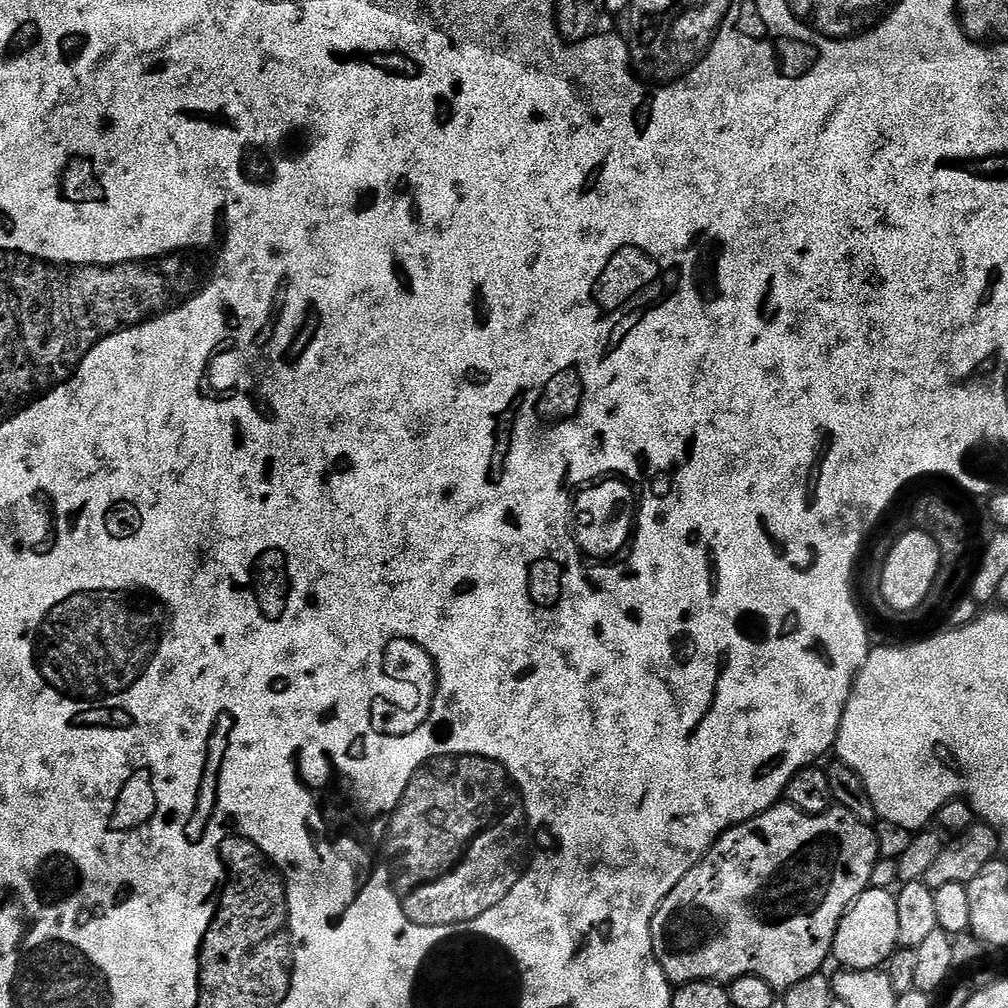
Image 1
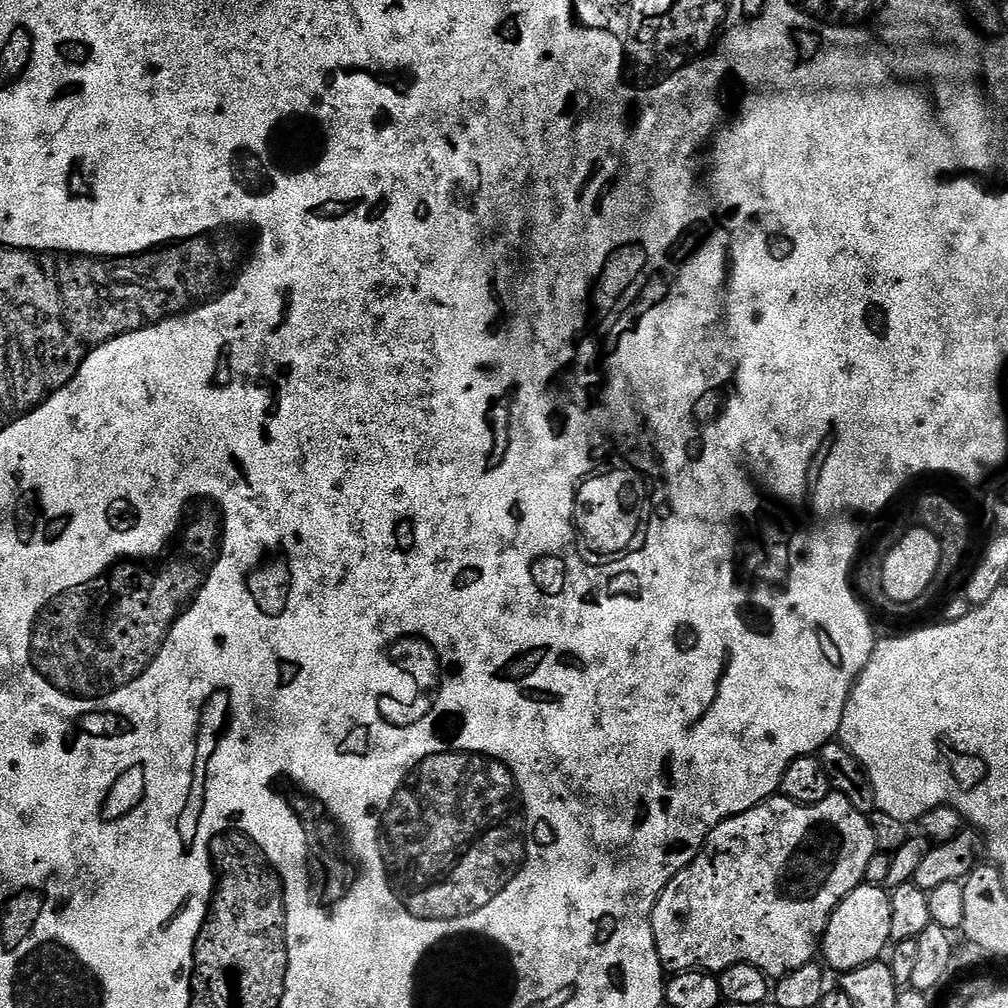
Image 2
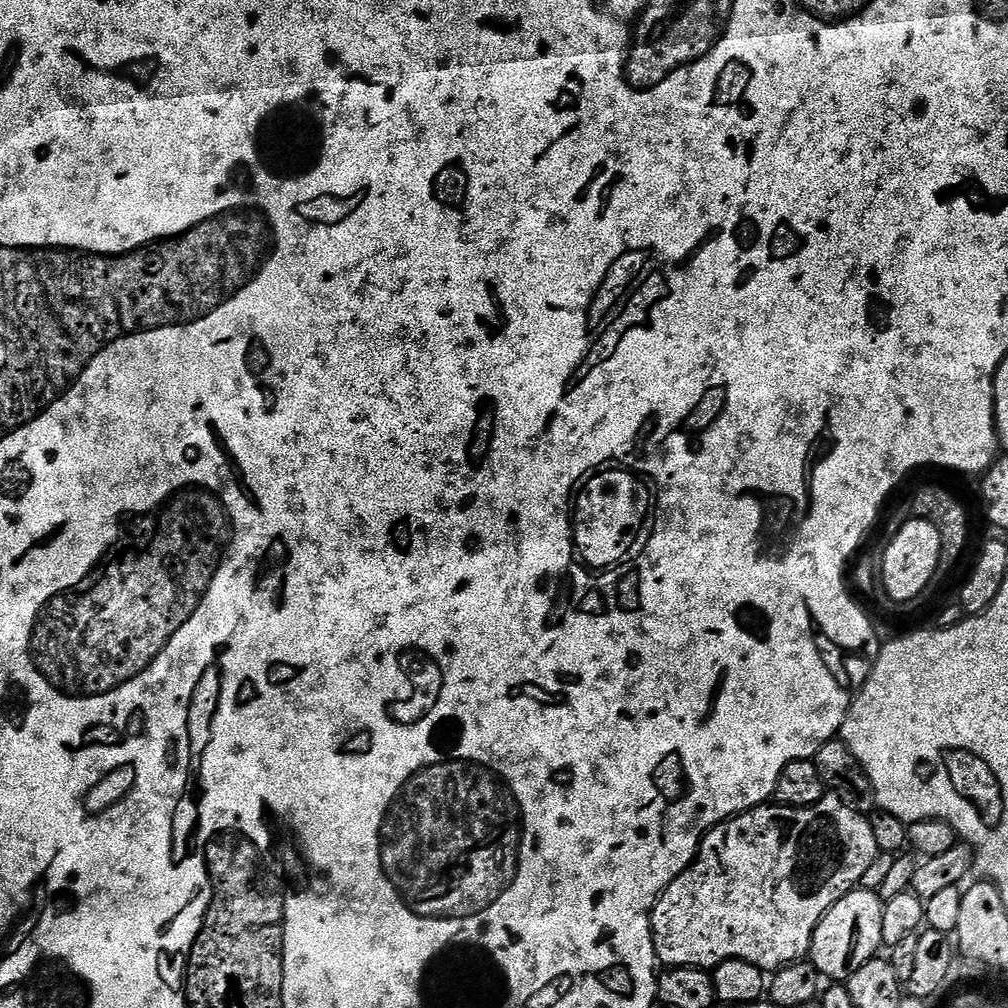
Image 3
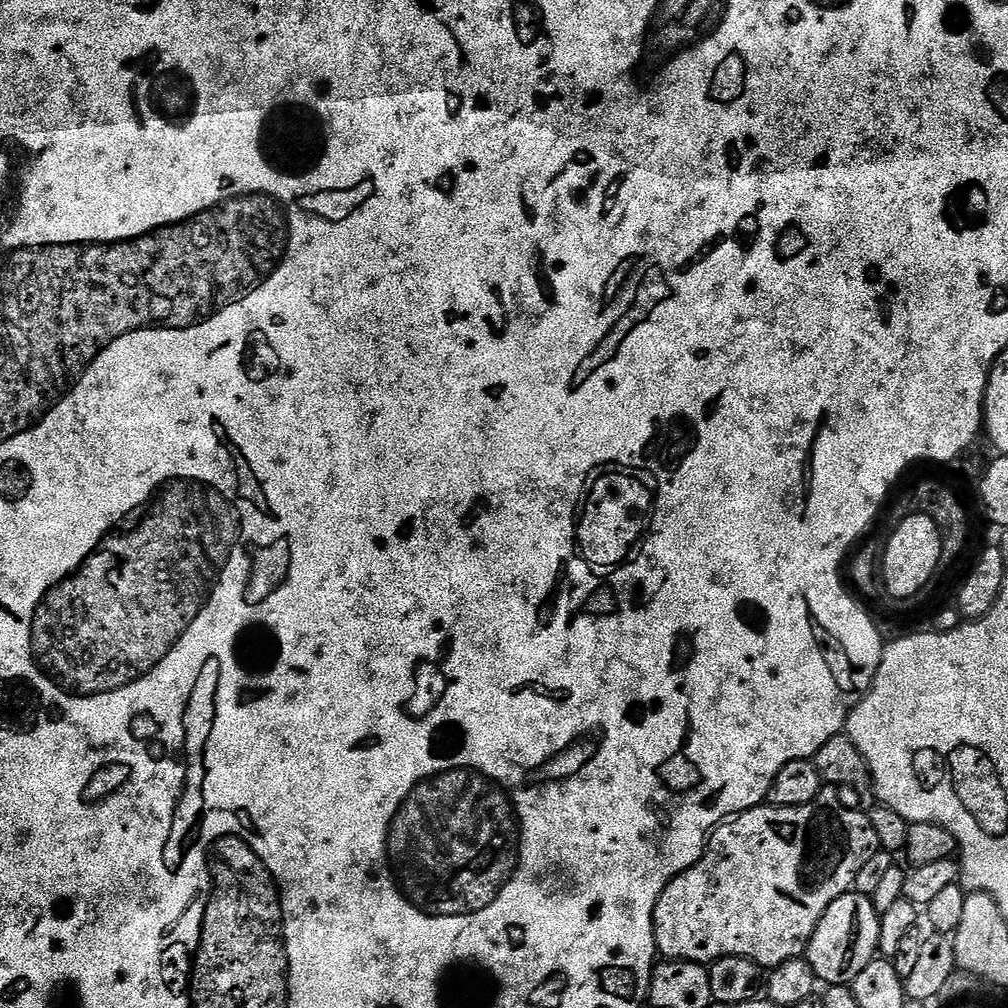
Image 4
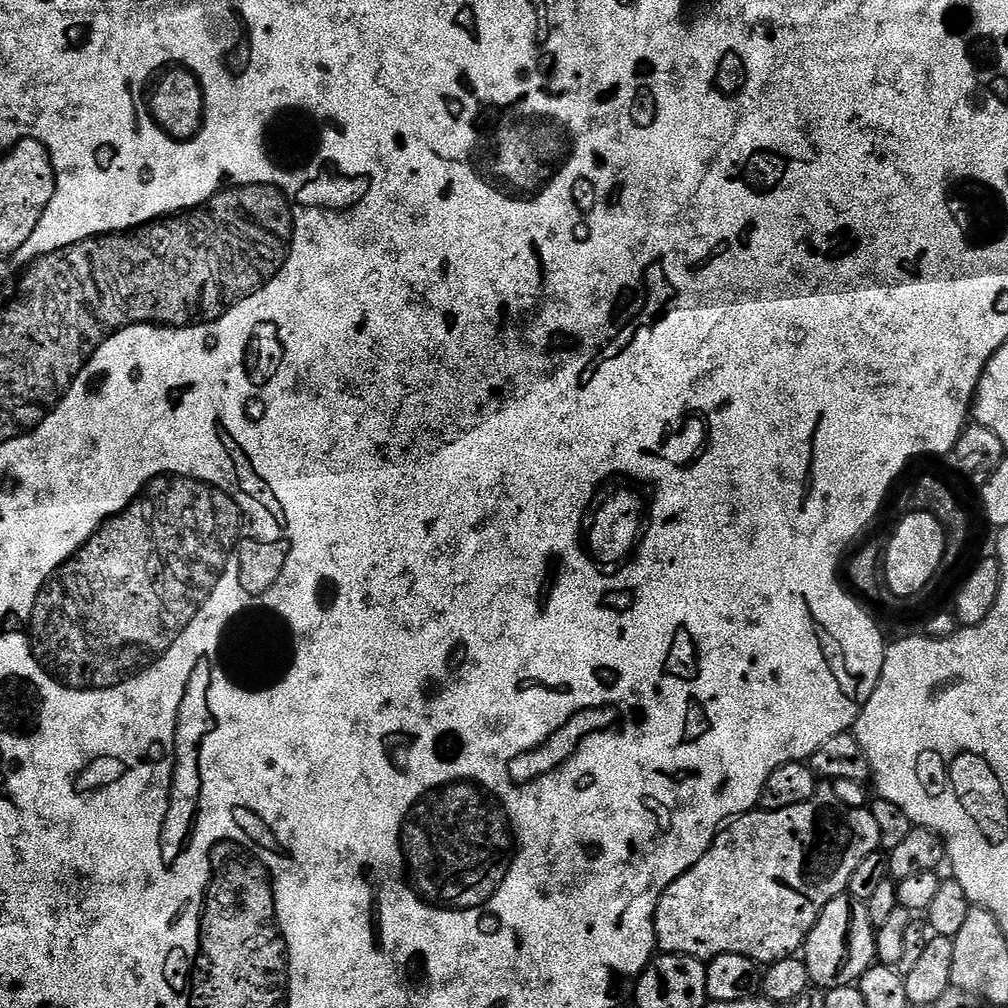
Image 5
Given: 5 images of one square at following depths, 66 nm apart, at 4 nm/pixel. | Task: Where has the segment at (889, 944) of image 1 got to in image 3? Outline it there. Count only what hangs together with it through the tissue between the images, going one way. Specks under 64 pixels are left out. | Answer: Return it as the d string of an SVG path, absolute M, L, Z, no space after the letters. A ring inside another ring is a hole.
M857 887L851 892L847 892L834 907L818 922L818 926L812 935L812 950L810 953L810 963L820 972L821 977L832 982L846 982L855 972L862 970L866 962L877 959L879 948L884 944L884 905L875 891L867 888Z

